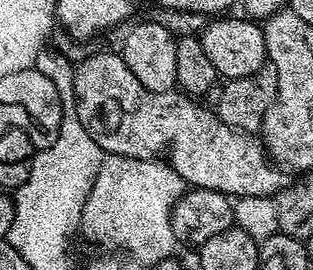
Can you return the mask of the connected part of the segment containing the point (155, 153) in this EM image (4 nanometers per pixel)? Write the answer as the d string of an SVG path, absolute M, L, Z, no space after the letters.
M97 51L78 62L73 96L77 99L77 120L110 156L156 160L169 155L165 156L169 166L186 184L222 191L230 197L272 196L282 186L280 170L267 162L264 146L258 140L256 143L252 134L228 127L216 110L200 107L200 102L184 93L148 91L127 69L120 54Z

